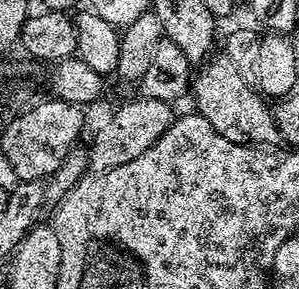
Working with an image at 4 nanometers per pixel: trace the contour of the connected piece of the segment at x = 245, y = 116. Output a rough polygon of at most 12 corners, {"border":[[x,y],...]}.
{"border":[[230,68],[194,75],[194,109],[225,140],[275,148],[268,99]]}

